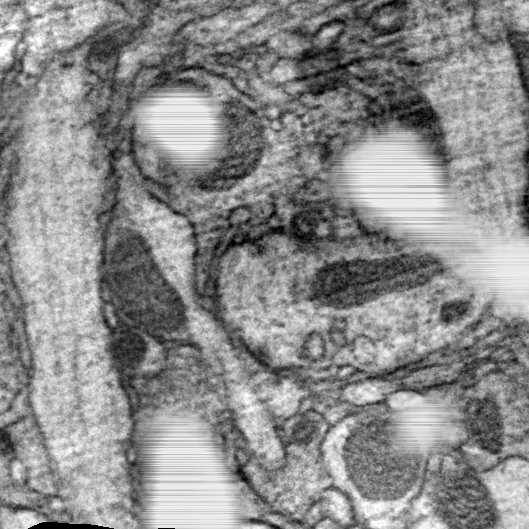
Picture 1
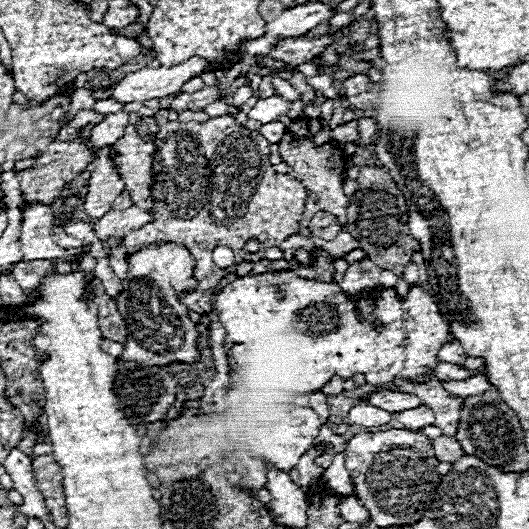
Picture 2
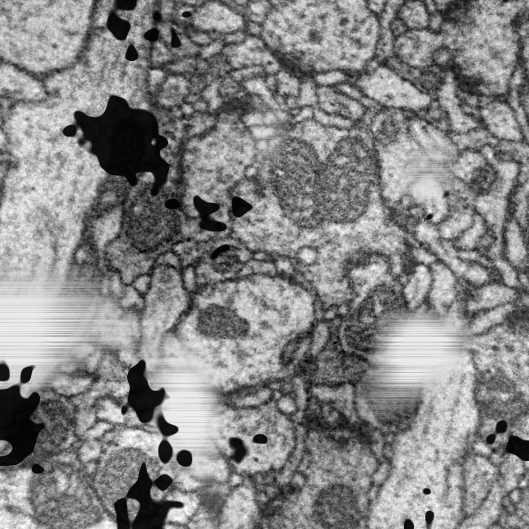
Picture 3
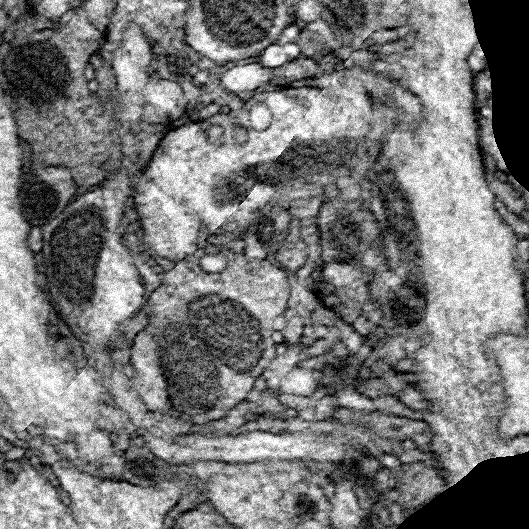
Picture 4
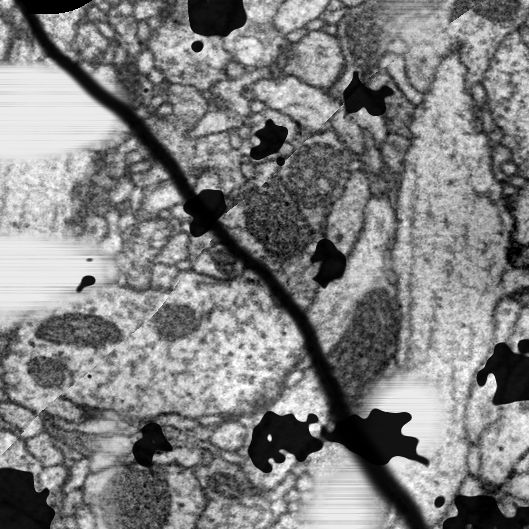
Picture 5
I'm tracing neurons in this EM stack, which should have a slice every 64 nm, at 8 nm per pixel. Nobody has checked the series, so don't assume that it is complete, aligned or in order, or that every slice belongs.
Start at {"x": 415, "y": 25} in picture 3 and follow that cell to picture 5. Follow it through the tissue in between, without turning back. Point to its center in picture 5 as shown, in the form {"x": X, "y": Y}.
{"x": 318, "y": 59}

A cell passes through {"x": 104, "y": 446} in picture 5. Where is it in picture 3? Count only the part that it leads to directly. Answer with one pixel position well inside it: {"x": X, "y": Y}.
{"x": 109, "y": 409}

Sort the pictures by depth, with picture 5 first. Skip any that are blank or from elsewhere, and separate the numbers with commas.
5, 1, 4, 2, 3

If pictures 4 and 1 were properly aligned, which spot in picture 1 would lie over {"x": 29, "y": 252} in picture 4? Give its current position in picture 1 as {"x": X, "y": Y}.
{"x": 99, "y": 305}

